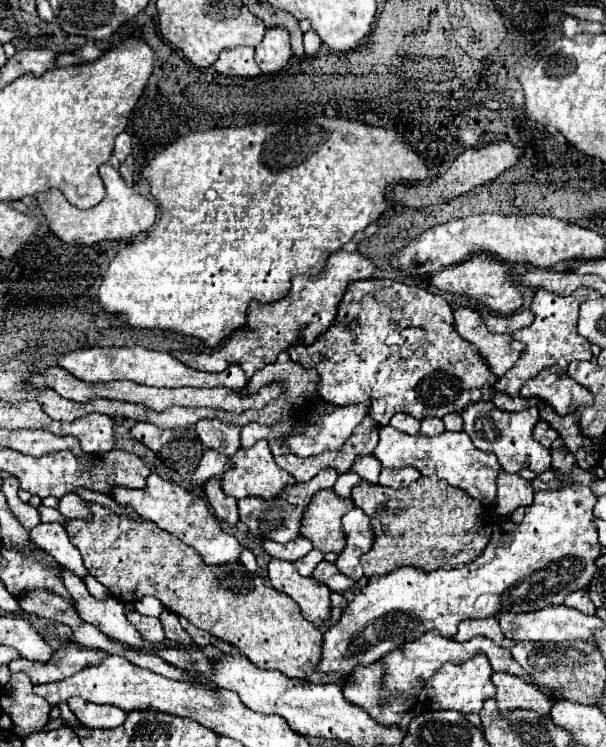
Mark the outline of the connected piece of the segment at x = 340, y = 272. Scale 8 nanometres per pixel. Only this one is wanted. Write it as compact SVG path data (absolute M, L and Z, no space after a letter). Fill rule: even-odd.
M336 251L328 257L326 267L318 275L294 277L292 289L284 299L266 303L266 305L252 301L250 309L248 309L250 329L236 331L220 351L214 351L210 355L206 355L206 353L194 355L194 353L176 351L174 355L188 367L194 367L200 371L210 371L210 373L218 373L218 371L226 369L230 363L238 363L246 371L246 377L250 379L254 375L254 371L262 369L266 363L274 363L280 351L286 351L288 347L292 347L296 343L312 345L314 339L334 323L336 307L338 307L348 283L356 281L356 279L370 279L374 275L374 271L376 271L376 265L366 255L362 255L358 251L354 251L354 253Z

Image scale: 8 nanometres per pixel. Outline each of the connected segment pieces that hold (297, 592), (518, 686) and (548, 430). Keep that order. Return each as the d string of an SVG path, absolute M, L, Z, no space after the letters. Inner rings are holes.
M270 559L268 577L274 589L286 593L298 603L308 621L322 627L322 621L330 615L330 589L326 585L312 581L312 577L300 577L294 563L278 559Z
M492 673L492 683L496 685L496 703L498 711L514 711L514 709L532 709L542 717L550 715L554 701L536 691L530 683L510 675L510 673Z
M538 421L534 427L534 439L538 443L542 443L544 447L552 447L554 441L558 439L558 433L552 429L552 425L548 425L546 421Z

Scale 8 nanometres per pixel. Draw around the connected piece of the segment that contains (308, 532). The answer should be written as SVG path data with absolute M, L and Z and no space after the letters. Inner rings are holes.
M332 489L318 491L318 493L312 497L312 501L310 501L310 505L308 505L306 513L304 513L302 527L300 527L300 535L306 537L306 539L310 539L312 545L314 545L318 551L322 551L322 553L342 553L342 549L344 549L344 539L346 539L346 537L344 537L340 519L342 519L342 515L348 513L352 507L354 507L352 499L342 499L342 497L338 497Z

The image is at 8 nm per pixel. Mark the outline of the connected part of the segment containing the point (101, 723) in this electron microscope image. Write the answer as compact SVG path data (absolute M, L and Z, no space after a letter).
M70 697L68 707L78 717L78 721L90 729L114 729L126 721L126 713L122 709L112 705L86 703L80 697Z

